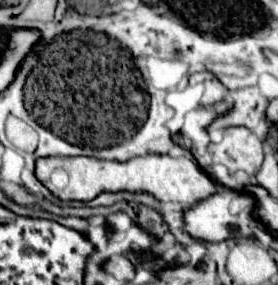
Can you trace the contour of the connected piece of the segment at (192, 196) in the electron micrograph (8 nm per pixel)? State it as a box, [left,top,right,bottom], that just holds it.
[36,156,218,204]

